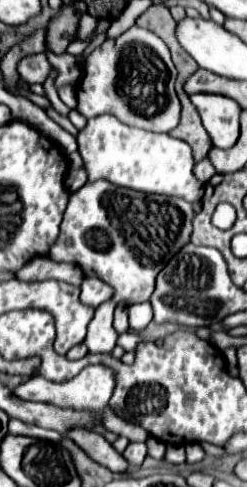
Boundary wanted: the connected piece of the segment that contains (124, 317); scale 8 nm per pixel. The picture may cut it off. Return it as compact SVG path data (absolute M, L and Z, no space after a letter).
M118 305L116 307L114 312L113 327L115 327L119 333L123 333L123 331L127 331L127 329L129 329L129 317L126 306Z

